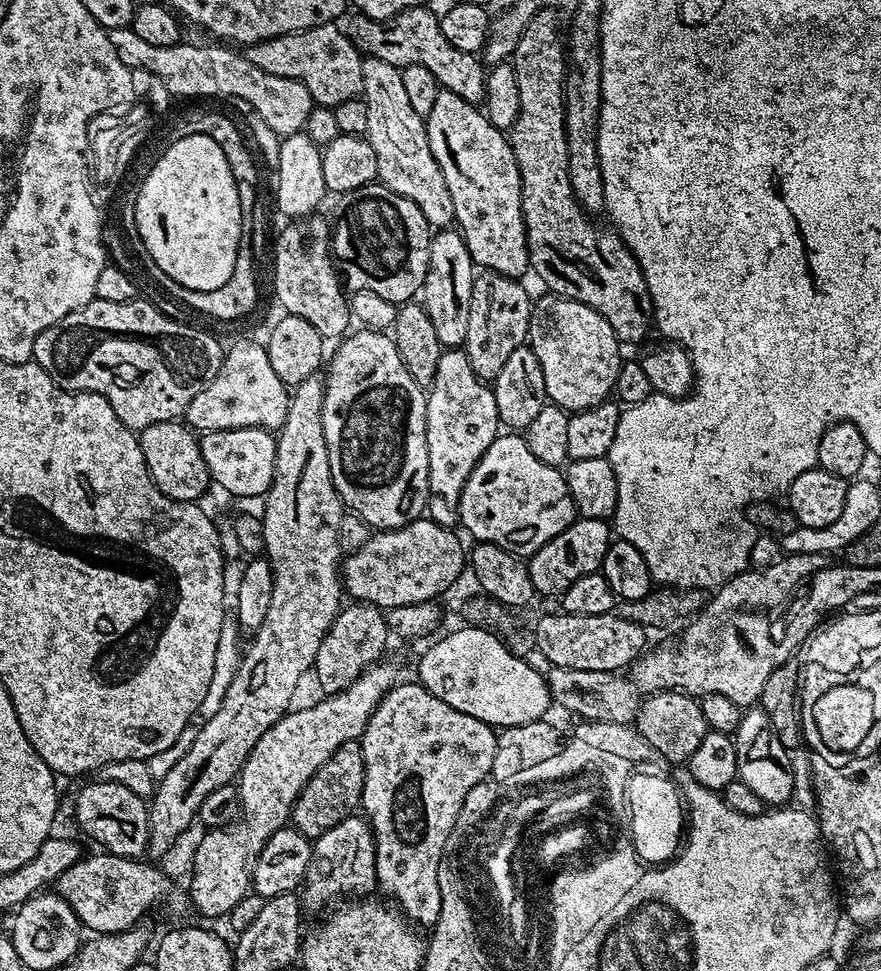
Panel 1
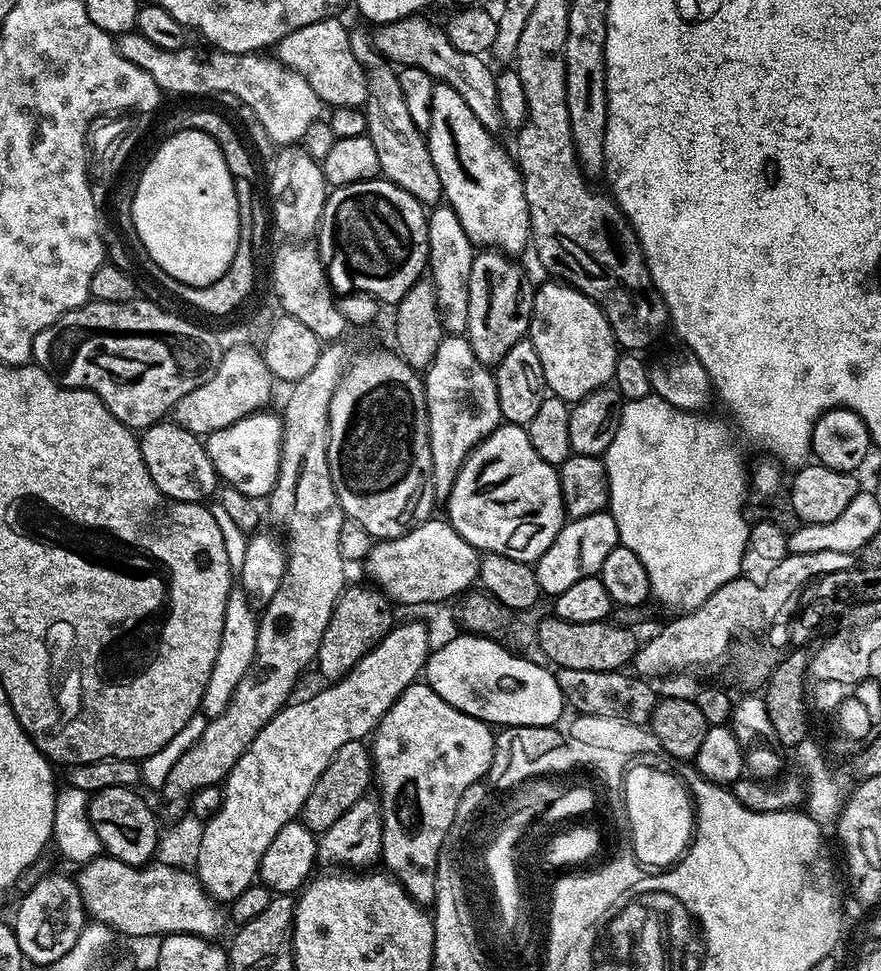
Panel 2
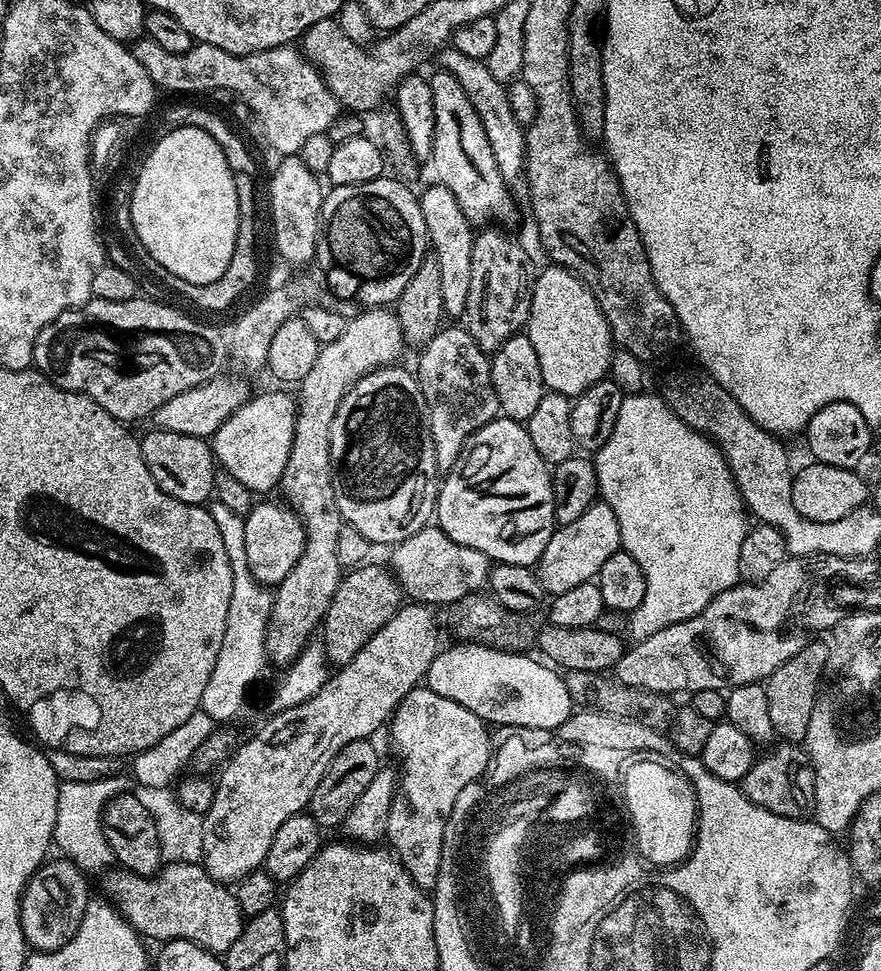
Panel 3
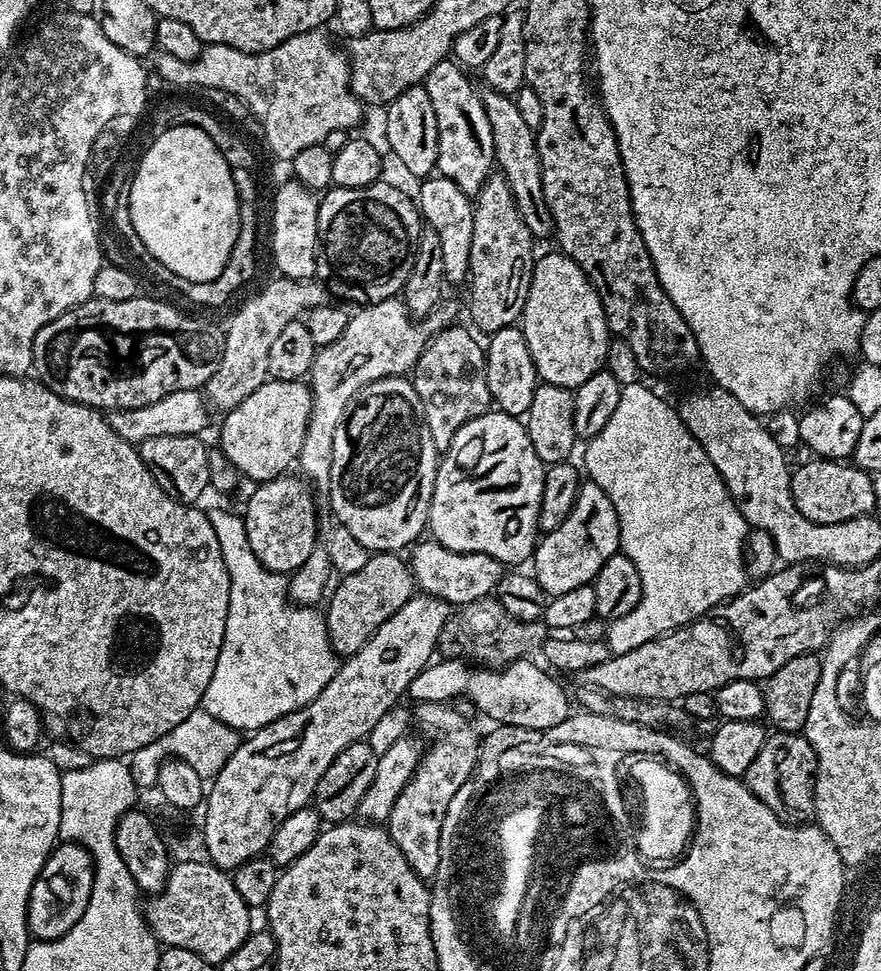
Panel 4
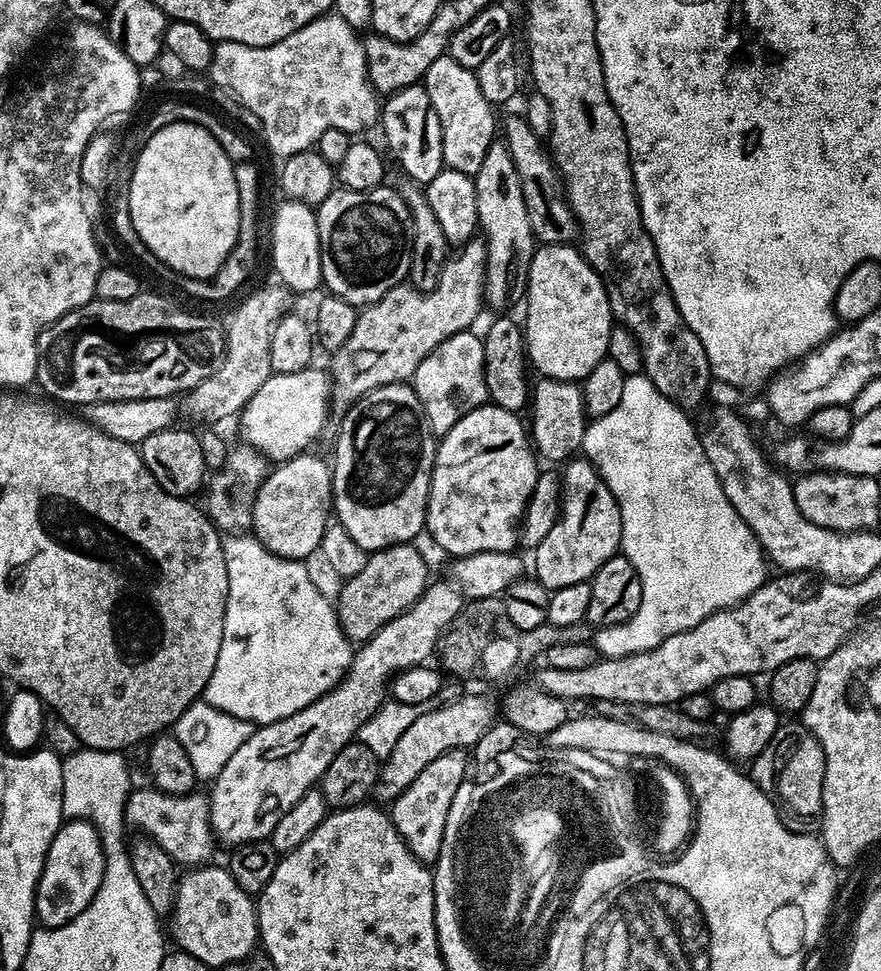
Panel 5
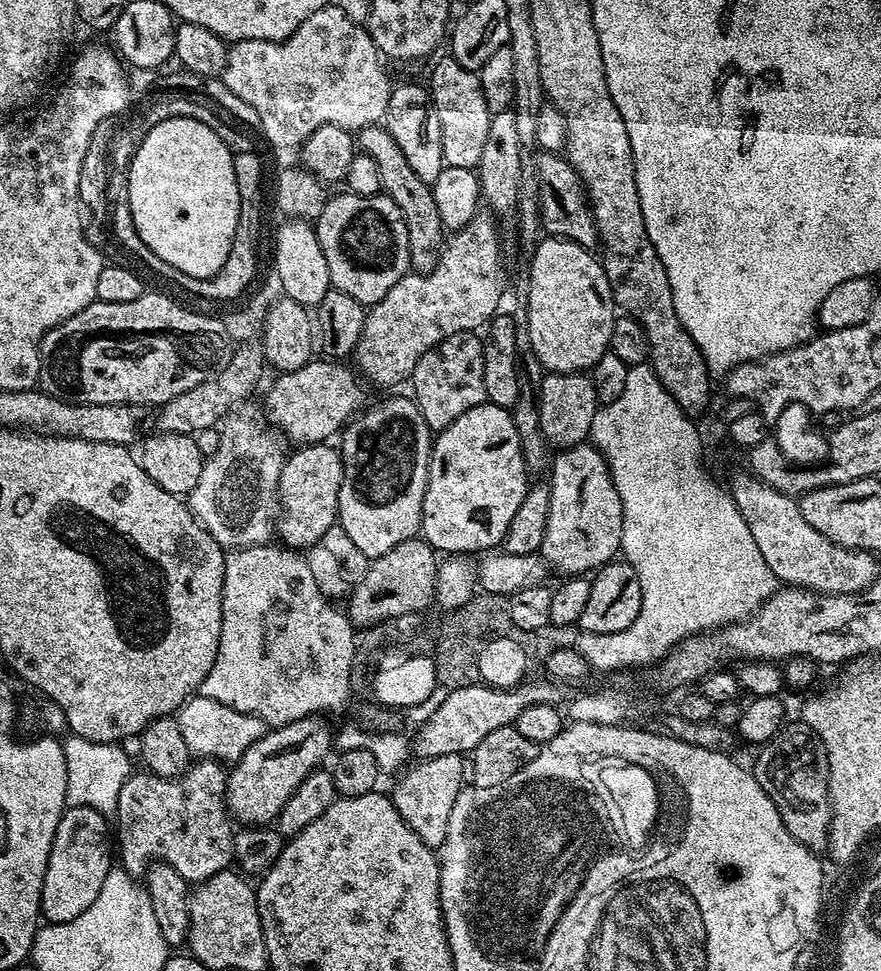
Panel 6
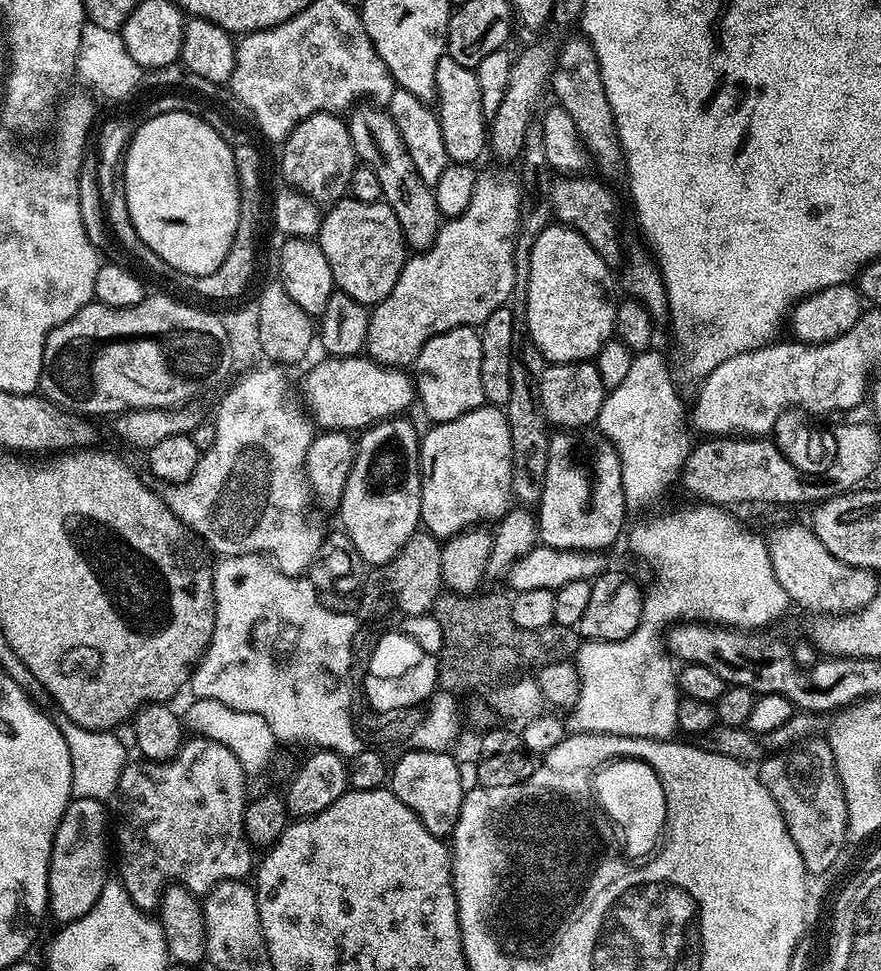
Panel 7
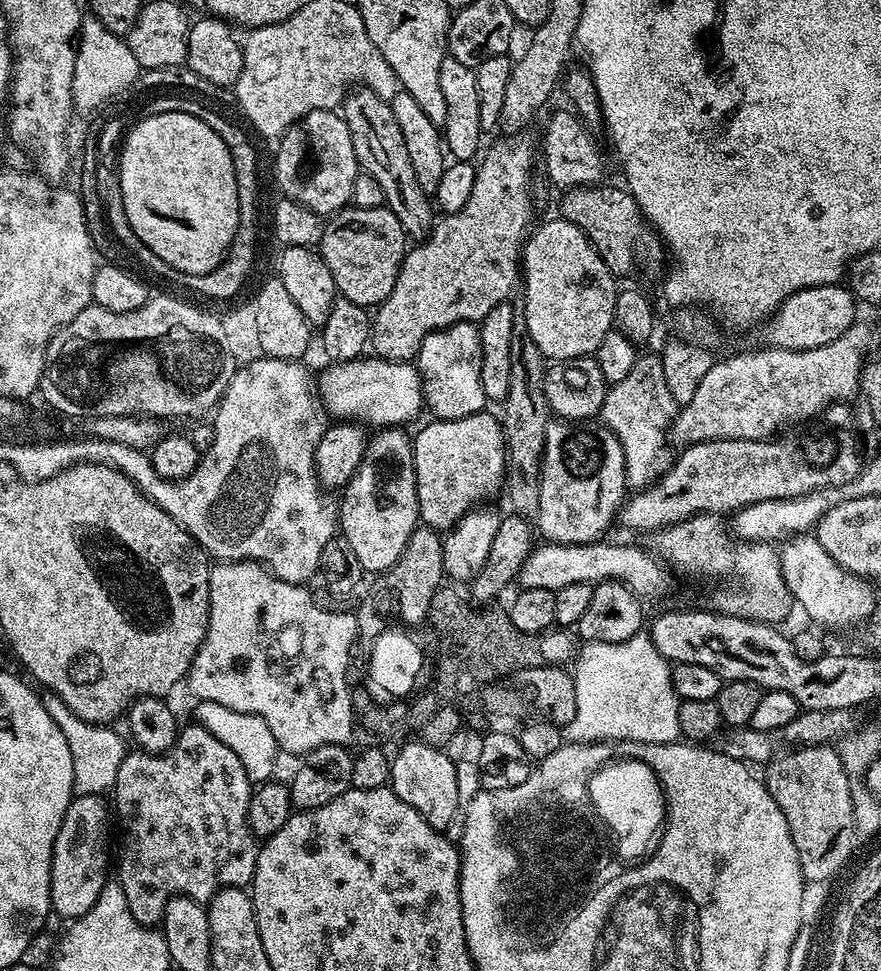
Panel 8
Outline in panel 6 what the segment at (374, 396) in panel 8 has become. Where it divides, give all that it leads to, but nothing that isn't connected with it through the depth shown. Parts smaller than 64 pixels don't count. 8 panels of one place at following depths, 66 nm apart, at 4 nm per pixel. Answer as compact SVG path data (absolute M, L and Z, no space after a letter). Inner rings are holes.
M313 358L306 366L293 372L281 372L275 377L277 380L268 392L268 404L272 407L270 420L291 443L293 440L293 445L331 441L331 436L335 437L353 415L365 407L365 385L361 377L346 365L328 358Z

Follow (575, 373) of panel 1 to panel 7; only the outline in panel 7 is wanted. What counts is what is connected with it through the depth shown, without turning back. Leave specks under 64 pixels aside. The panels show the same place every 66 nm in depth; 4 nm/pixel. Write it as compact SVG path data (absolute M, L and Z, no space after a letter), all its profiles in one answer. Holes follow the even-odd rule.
M556 222L543 230L530 256L529 334L548 364L569 364L592 360L604 343L614 336L614 318L618 303L618 284L613 269L572 228Z

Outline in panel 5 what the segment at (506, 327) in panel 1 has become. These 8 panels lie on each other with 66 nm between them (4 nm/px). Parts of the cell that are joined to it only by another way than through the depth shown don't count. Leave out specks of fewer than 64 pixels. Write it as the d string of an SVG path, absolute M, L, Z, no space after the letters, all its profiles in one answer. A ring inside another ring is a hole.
M493 142L490 150L486 150L486 158L482 158L482 166L474 179L478 198L478 228L486 246L484 303L489 309L504 310L511 300L525 299L530 262L538 241L532 233L530 214L526 214L526 198L522 194L522 182L518 178L514 158L510 158L510 150L503 142Z

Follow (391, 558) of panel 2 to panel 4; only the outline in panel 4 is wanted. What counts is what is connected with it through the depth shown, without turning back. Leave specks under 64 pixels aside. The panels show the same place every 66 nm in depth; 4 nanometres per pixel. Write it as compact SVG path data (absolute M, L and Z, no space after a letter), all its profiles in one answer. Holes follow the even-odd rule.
M431 538L421 539L411 545L411 552L410 567L412 577L416 579L417 589L434 598L442 598L450 606L461 606L484 597L491 597L502 575L499 560L477 552L446 550L446 546Z

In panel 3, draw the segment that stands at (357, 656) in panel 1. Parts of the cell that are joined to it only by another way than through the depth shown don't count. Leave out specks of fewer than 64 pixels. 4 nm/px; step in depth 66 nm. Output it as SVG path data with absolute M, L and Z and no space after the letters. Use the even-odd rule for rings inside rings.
M365 562L359 568L345 571L340 578L338 590L334 590L334 598L330 598L330 606L322 621L322 643L328 655L329 665L348 664L390 618L402 607L400 584L387 567Z

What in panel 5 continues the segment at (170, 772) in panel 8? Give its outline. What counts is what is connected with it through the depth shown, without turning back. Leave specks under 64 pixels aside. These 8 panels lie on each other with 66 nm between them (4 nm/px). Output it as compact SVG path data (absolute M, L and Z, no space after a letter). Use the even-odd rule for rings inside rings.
M155 786L137 787L129 792L124 822L129 829L137 828L137 833L154 841L170 858L180 866L207 865L213 858L212 851L218 848L218 841L212 835L210 810L207 795L171 796Z

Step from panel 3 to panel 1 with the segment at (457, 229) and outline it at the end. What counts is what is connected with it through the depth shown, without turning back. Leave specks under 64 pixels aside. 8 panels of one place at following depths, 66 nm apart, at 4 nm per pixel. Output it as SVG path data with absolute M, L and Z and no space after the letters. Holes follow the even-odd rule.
M456 230L437 231L432 236L428 269L422 289L422 303L426 312L430 314L430 322L434 322L438 342L444 345L445 349L460 348L466 338L466 330L470 326L473 279L472 255L463 236Z

